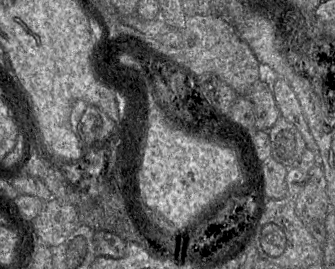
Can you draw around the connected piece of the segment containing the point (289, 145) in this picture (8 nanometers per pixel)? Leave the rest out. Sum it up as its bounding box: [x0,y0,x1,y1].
[268,116,306,168]

